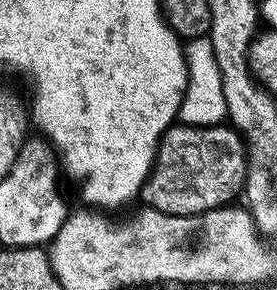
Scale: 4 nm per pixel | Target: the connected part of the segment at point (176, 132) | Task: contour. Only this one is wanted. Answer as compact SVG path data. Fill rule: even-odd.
M177 122L161 135L161 145L157 148L157 157L153 159L153 169L141 187L140 199L145 200L148 207L163 214L201 216L207 210L232 205L236 201L233 199L242 195L247 170L246 143L236 128L224 123L215 124L211 128L196 128Z

